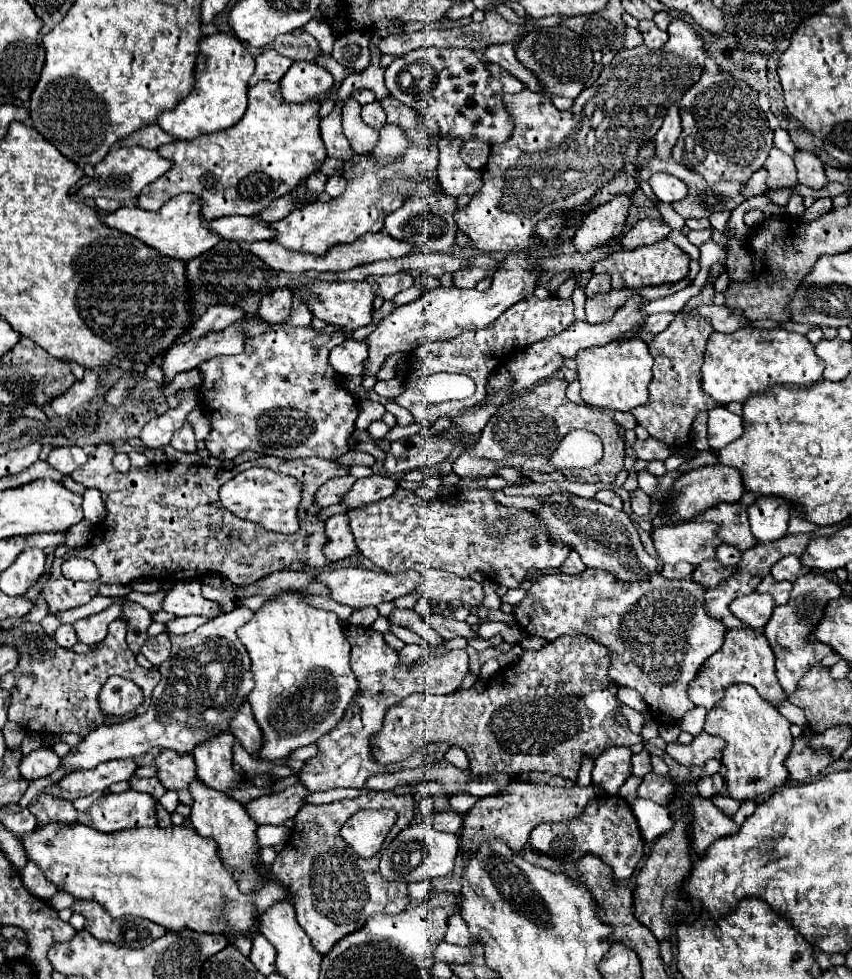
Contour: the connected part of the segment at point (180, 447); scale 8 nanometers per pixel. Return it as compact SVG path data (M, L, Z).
M185 423L181 427L181 431L177 429L177 433L171 439L171 447L177 451L183 451L183 453L195 453L197 451L197 441L193 435L193 427L189 423Z

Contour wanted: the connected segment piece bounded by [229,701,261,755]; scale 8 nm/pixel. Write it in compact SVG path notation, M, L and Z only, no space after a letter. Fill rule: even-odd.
M245 701L239 705L235 717L229 723L231 733L239 739L241 747L253 755L253 749L257 749L257 745L261 745L261 733L253 721L253 713L251 713L251 705Z

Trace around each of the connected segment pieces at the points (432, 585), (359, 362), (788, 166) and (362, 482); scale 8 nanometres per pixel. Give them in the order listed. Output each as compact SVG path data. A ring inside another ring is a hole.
M429 569L423 571L423 585L419 591L429 597L431 601L461 601L463 605L481 605L483 603L483 585L473 581L471 577L457 577L447 571L437 571Z
M345 339L329 353L329 363L341 375L361 375L365 357L367 357L367 345L363 341Z
M777 147L771 149L765 165L767 169L767 185L771 189L779 189L779 187L793 187L797 185L797 171L793 165L793 159L789 155L785 155L783 151L779 151Z
M371 475L367 479L357 479L355 485L351 487L351 491L345 493L341 503L347 505L349 511L353 511L353 509L373 505L373 503L393 495L395 489L397 489L395 479L385 477L385 475Z

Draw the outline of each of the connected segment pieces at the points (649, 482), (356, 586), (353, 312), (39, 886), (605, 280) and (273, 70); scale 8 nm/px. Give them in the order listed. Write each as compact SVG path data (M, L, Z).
M639 471L639 489L643 489L647 495L655 495L657 493L657 477L647 471Z
M327 569L315 575L319 583L323 583L329 589L329 597L341 605L349 605L353 609L363 609L363 607L377 607L383 601L393 601L399 595L407 595L417 589L420 576L417 571L405 571L405 573L375 573L367 569Z
M315 281L313 285L309 285L309 295L307 301L313 309L313 315L319 317L325 323L343 327L343 329L359 329L365 327L373 321L373 299L375 299L375 291L377 285L375 283L367 283L367 281L347 281L347 283L333 283L333 285L321 285L319 281Z
M27 863L21 869L21 879L23 879L23 885L29 889L29 893L33 893L35 897L39 897L43 901L51 899L57 893L57 889L53 889L53 885L49 885L45 881L45 875L33 863Z
M593 275L585 287L587 297L595 297L599 293L609 293L611 291L611 281L609 275Z
M275 49L263 51L261 55L257 55L255 61L257 61L257 69L255 69L249 85L257 85L263 79L279 83L283 79L283 75L289 71L289 67L293 65L293 59L279 55Z

